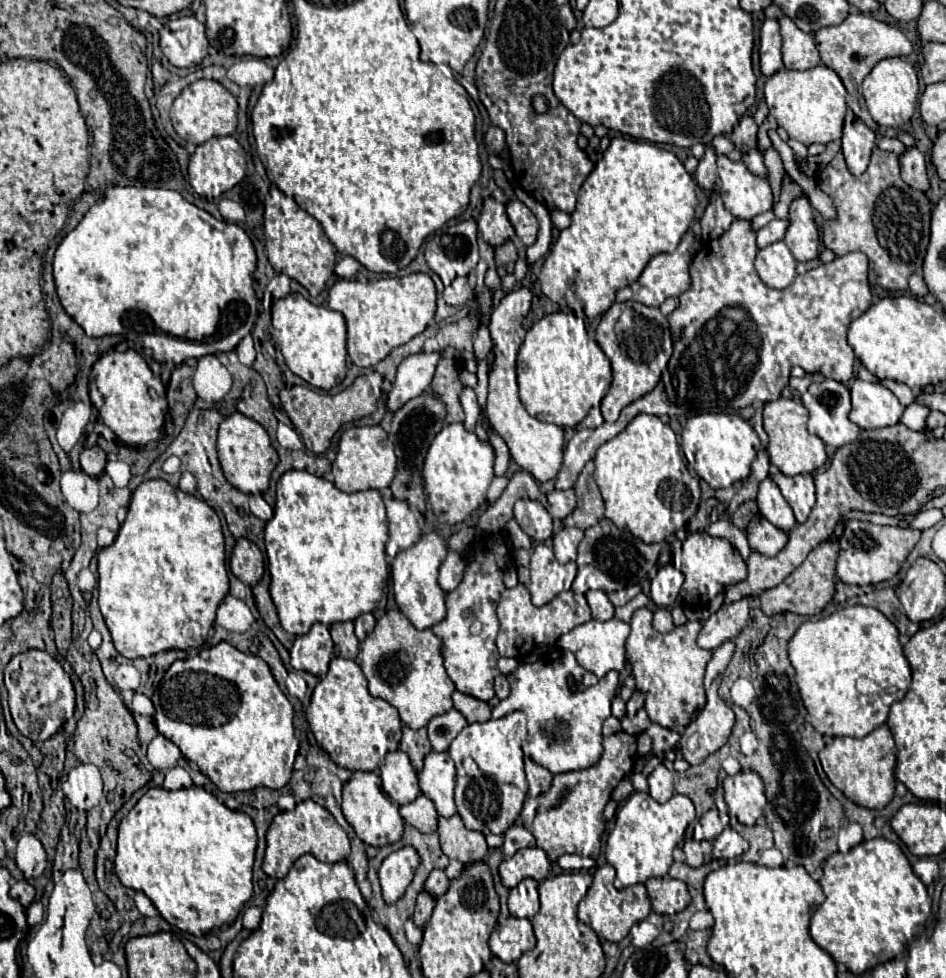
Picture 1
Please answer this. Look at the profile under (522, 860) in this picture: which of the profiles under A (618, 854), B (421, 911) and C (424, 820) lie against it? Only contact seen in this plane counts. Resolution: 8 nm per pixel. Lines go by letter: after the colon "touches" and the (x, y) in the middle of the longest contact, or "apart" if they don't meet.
A: apart
B: apart
C: apart

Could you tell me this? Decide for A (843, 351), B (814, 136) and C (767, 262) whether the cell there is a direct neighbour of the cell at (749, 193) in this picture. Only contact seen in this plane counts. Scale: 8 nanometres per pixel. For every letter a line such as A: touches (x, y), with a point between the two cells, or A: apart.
A: touches (742, 219)
B: apart
C: apart

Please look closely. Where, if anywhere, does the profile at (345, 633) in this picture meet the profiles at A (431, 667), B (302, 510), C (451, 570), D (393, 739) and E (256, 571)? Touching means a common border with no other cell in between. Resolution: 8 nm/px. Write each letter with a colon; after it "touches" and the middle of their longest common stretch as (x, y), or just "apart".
A: touches (359, 650)
B: touches (341, 621)
C: apart
D: touches (343, 657)
E: apart

